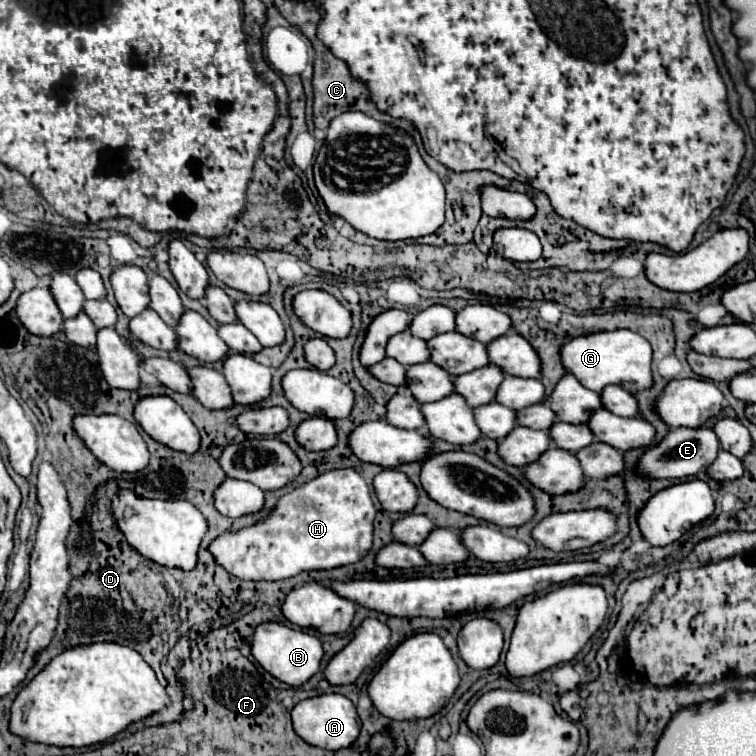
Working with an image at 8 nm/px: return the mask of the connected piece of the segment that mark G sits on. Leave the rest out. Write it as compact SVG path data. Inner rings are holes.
M629 329L593 333L591 337L575 337L571 345L563 345L563 365L567 365L567 371L579 377L587 389L595 389L597 393L607 385L617 385L631 393L645 391L653 385L651 345L645 337Z

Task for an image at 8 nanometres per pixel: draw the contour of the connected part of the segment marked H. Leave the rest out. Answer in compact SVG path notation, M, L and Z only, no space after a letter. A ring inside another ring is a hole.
M333 469L315 477L303 487L297 487L295 491L283 495L273 513L265 521L245 527L237 533L219 535L211 543L209 551L213 553L219 565L223 565L231 575L239 579L279 581L295 577L303 571L335 569L361 561L373 547L373 519L375 519L375 505L371 501L371 493L365 479L353 469Z

